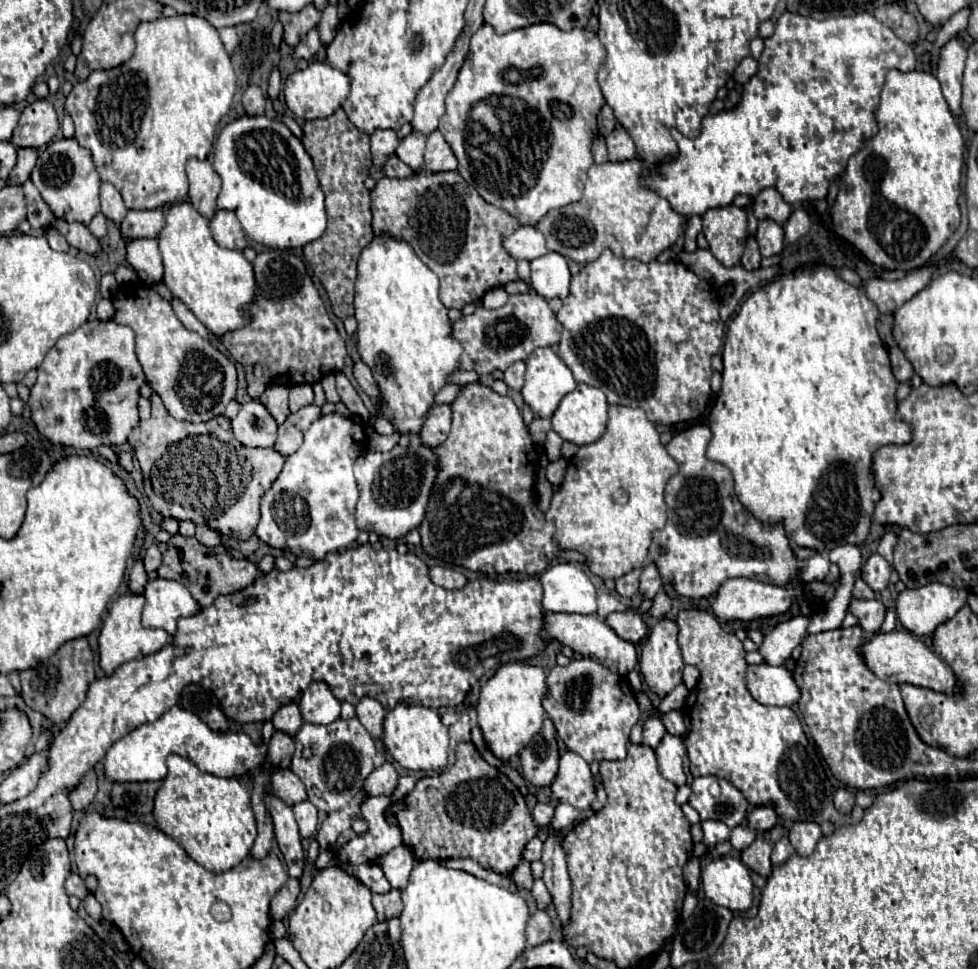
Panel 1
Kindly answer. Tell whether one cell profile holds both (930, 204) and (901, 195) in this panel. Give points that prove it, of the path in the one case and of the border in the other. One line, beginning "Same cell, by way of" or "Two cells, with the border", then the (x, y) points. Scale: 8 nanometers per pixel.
Same cell, by way of (923, 211)

